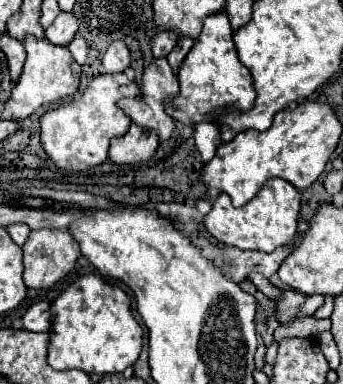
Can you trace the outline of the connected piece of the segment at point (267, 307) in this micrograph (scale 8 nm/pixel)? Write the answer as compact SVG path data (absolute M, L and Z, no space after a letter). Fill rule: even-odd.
M249 280L241 282L241 288L257 298L257 316L255 316L255 330L257 330L257 350L255 350L255 366L263 368L263 358L267 348L273 342L273 332L279 326L277 320L277 302L269 300L261 290L257 290Z

